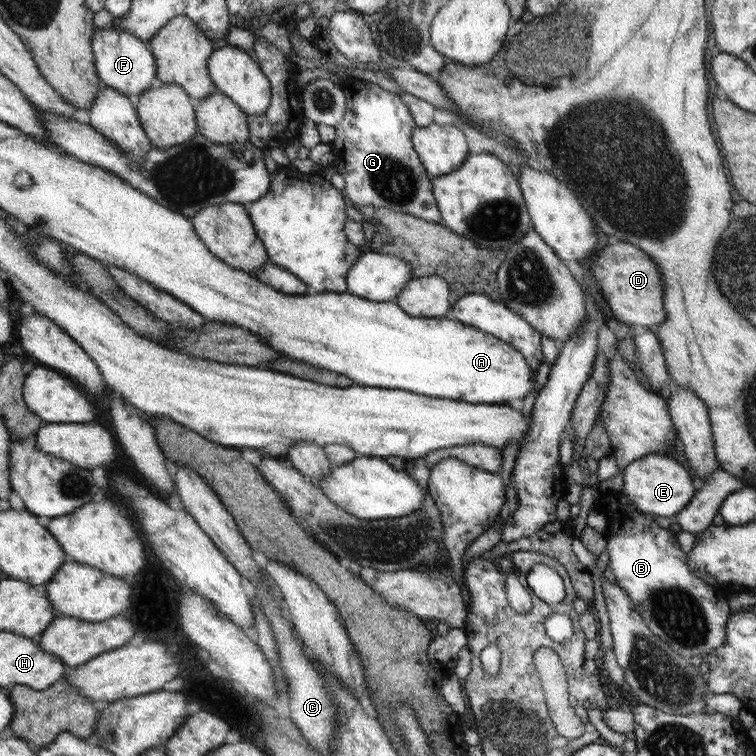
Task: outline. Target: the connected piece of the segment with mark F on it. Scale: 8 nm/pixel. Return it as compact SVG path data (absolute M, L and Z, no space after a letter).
M112 24L97 28L92 35L97 75L102 84L126 96L140 95L156 84L157 61L153 51L149 49L148 42L142 42L131 32L126 32L120 26Z

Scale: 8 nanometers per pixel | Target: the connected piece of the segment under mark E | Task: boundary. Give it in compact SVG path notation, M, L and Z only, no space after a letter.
M652 453L645 457L632 461L622 470L623 492L643 512L658 516L674 516L686 508L696 496L694 482L688 474L688 470L674 457Z

